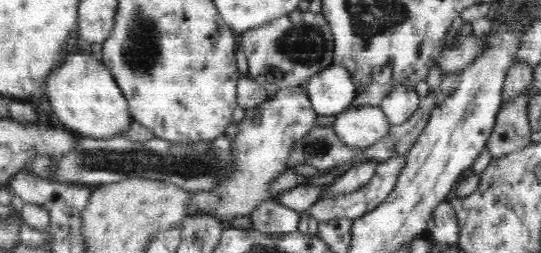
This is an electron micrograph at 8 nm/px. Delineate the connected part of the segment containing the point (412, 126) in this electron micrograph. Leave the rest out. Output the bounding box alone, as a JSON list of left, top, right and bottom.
[360,91,440,164]

